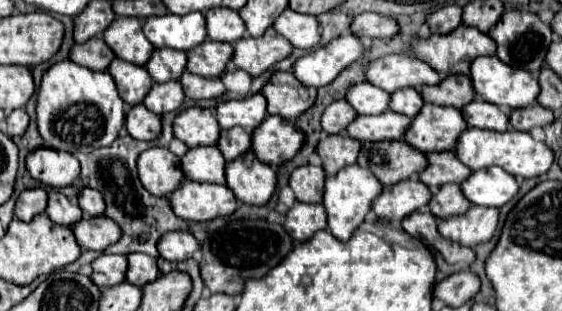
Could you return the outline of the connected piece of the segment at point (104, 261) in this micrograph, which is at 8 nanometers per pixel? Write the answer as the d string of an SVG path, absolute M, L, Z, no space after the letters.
M100 255L92 263L92 279L98 287L108 289L114 287L122 281L126 281L126 271L128 271L128 259L122 255Z

